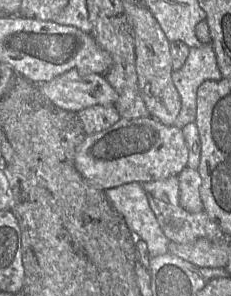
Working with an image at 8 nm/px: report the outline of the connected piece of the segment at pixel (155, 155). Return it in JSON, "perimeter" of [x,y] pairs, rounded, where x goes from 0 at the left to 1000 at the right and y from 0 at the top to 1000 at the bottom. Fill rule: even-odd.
{"perimeter":[[[649,392],[519,399],[481,429],[377,456],[325,520],[320,554],[372,608],[455,645],[545,618],[628,618],[771,595],[810,561],[814,530],[788,436],[701,419]]]}

